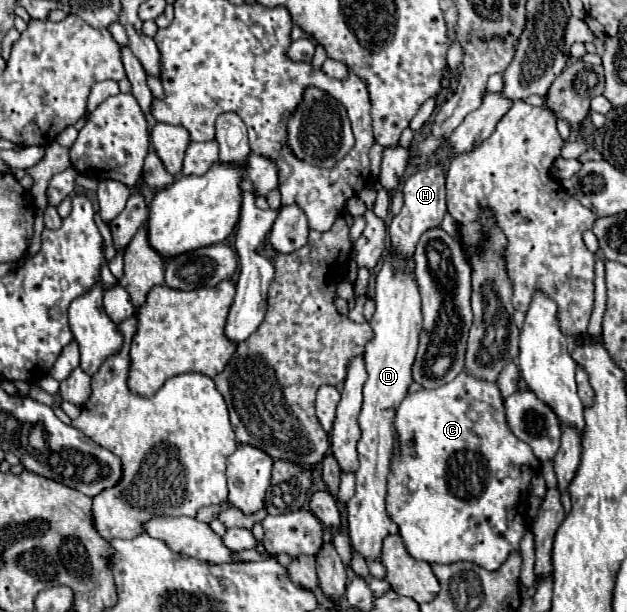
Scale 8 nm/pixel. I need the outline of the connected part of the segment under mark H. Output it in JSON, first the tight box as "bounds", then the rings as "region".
{"bounds":[390,163,446,253],"region":[[[442,163],[416,169],[412,175],[408,175],[402,183],[402,193],[404,193],[404,207],[400,215],[396,215],[390,223],[390,235],[394,245],[398,245],[398,253],[414,253],[414,247],[420,239],[420,235],[426,229],[440,227],[444,215],[446,215],[446,173]]]}

